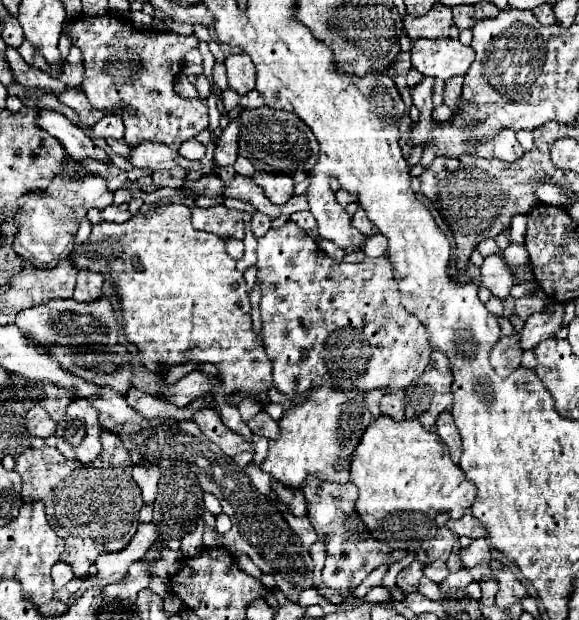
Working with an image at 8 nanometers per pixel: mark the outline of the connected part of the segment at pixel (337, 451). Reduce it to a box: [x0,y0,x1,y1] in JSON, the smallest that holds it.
[261,384,371,488]

